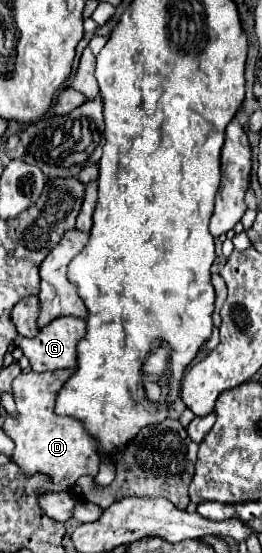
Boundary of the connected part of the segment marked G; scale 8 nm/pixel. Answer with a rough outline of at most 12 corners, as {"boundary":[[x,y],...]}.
{"boundary":[[58,317],[18,347],[34,371],[76,367],[86,333],[80,317]]}

